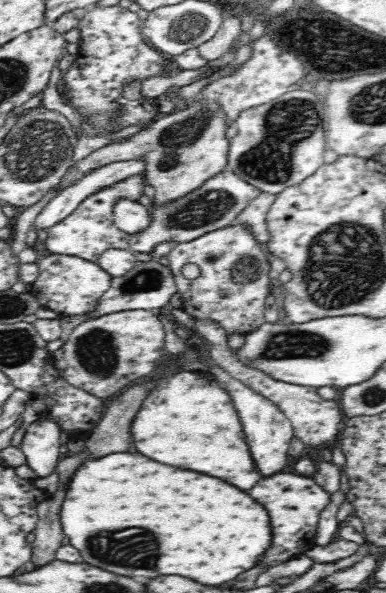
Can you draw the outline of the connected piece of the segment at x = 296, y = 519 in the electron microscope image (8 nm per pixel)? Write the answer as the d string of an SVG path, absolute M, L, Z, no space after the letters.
M286 469L271 478L263 478L257 486L253 486L249 490L249 494L253 498L257 498L259 504L263 504L269 510L271 526L273 526L273 544L275 546L263 554L259 564L269 564L269 566L281 564L290 558L303 555L310 550L311 546L316 545L315 532L319 516L330 502L330 495L319 487L312 477L296 475Z

